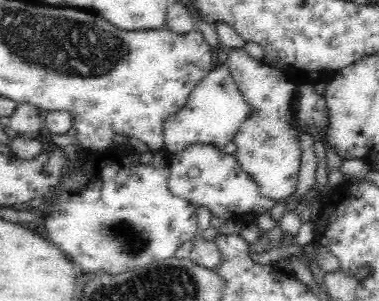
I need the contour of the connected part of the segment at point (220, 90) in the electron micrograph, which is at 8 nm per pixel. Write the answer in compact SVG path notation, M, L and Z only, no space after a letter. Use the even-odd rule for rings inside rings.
M222 59L191 91L186 100L186 106L164 123L161 153L165 155L170 164L174 154L195 143L215 145L223 150L227 142L234 140L239 127L250 118L251 114L251 106L247 104L241 91L238 90L230 74L229 65Z

